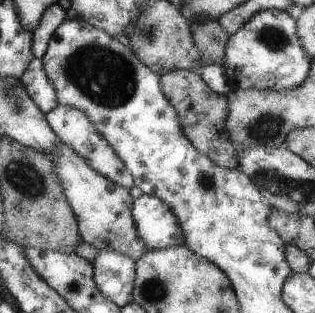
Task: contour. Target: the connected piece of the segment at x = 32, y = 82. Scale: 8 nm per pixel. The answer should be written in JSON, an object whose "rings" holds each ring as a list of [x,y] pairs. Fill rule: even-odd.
{"rings":[[[33,58],[19,79],[33,103],[44,113],[59,105],[53,84],[48,80],[41,58]]]}

